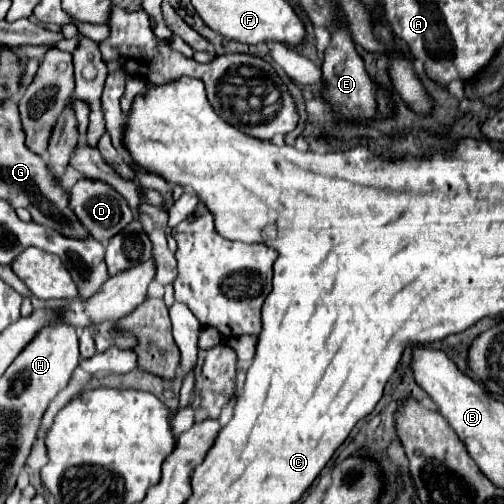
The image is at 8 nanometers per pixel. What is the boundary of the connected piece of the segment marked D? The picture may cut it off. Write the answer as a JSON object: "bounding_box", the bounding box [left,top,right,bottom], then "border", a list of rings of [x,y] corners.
{"bounding_box":[68,178,134,244],"border":[[[88,178],[78,180],[68,190],[68,200],[70,200],[70,208],[74,210],[78,220],[84,224],[84,228],[88,228],[90,238],[94,238],[102,244],[106,244],[112,236],[122,232],[134,220],[134,212],[126,204],[126,200],[112,186],[108,186],[100,180],[88,180]]]}

